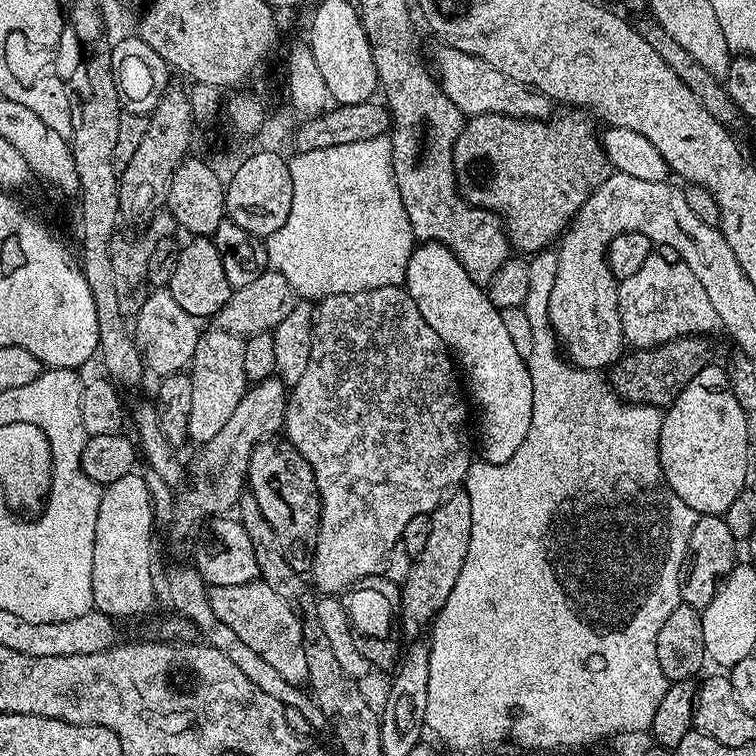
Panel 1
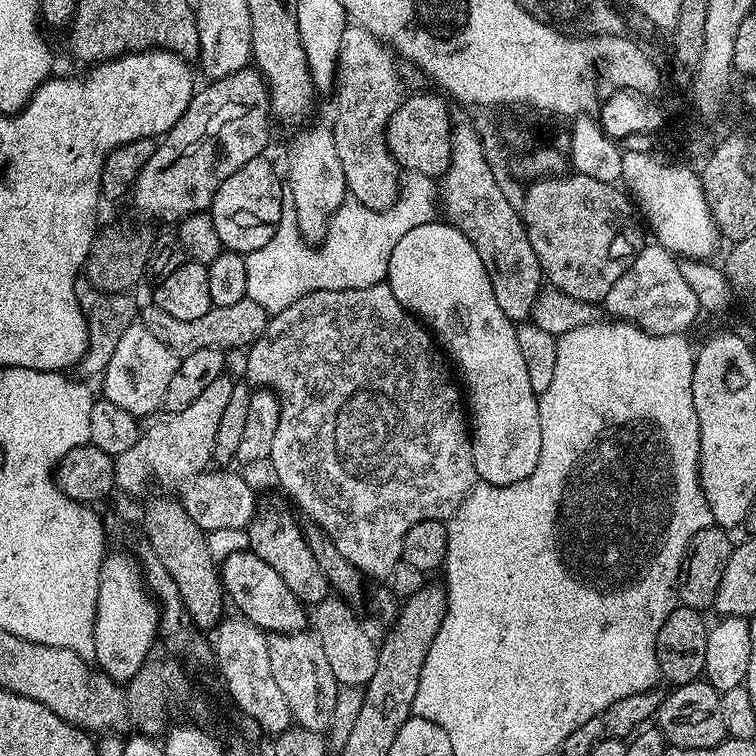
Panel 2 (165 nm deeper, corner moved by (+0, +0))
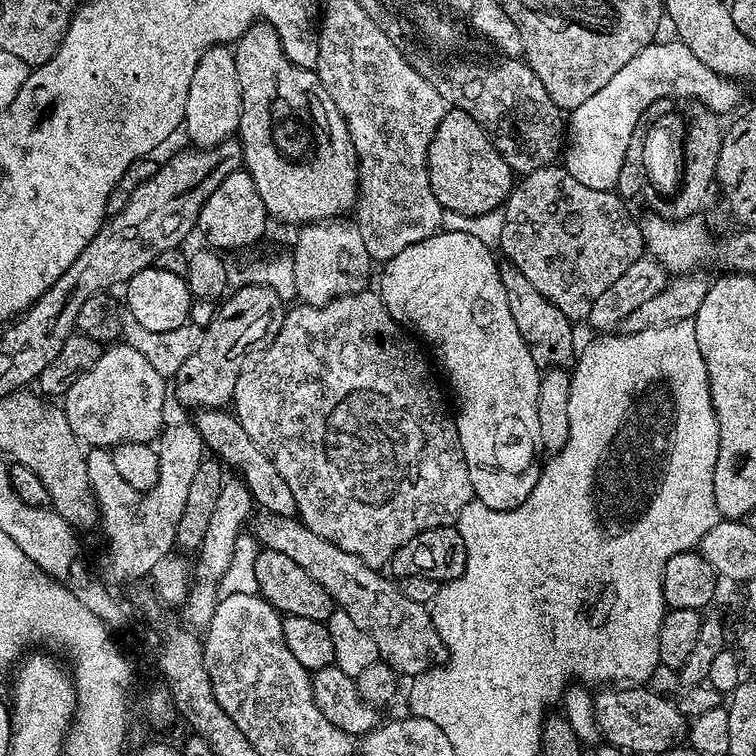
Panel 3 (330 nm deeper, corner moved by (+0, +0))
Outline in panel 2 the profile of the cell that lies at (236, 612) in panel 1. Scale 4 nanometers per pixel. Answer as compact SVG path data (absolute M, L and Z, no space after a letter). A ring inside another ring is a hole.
M308 630L276 634L269 639L268 649L274 682L278 682L278 690L282 690L282 698L286 698L295 723L306 730L327 733L332 727L341 684L334 678L334 670L330 670L320 639Z

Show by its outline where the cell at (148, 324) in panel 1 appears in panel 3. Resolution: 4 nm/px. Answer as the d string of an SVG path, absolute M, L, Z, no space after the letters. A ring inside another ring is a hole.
M116 342L101 351L98 362L70 386L62 398L62 407L70 430L85 445L111 449L117 444L152 444L165 427L164 403L170 400L166 377L154 370L136 349Z

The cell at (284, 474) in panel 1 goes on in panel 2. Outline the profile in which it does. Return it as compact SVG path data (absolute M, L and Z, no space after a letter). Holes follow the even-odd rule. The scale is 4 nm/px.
M268 508L257 511L252 523L246 529L249 536L249 549L262 562L274 566L274 571L282 577L282 582L294 590L294 594L306 606L315 606L330 595L330 585L326 574L314 559L314 553L304 537L304 529L284 508Z

